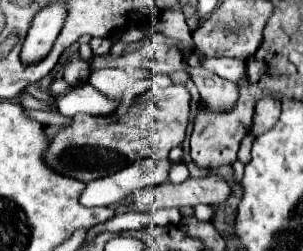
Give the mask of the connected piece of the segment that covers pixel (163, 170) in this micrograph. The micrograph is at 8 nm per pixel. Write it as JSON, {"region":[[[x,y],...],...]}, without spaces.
{"region":[[[143,158],[133,162],[125,170],[119,170],[107,178],[99,178],[89,182],[81,194],[83,206],[111,206],[121,202],[133,190],[163,184],[169,178],[169,170],[173,168],[173,160],[157,160],[157,158]]]}

